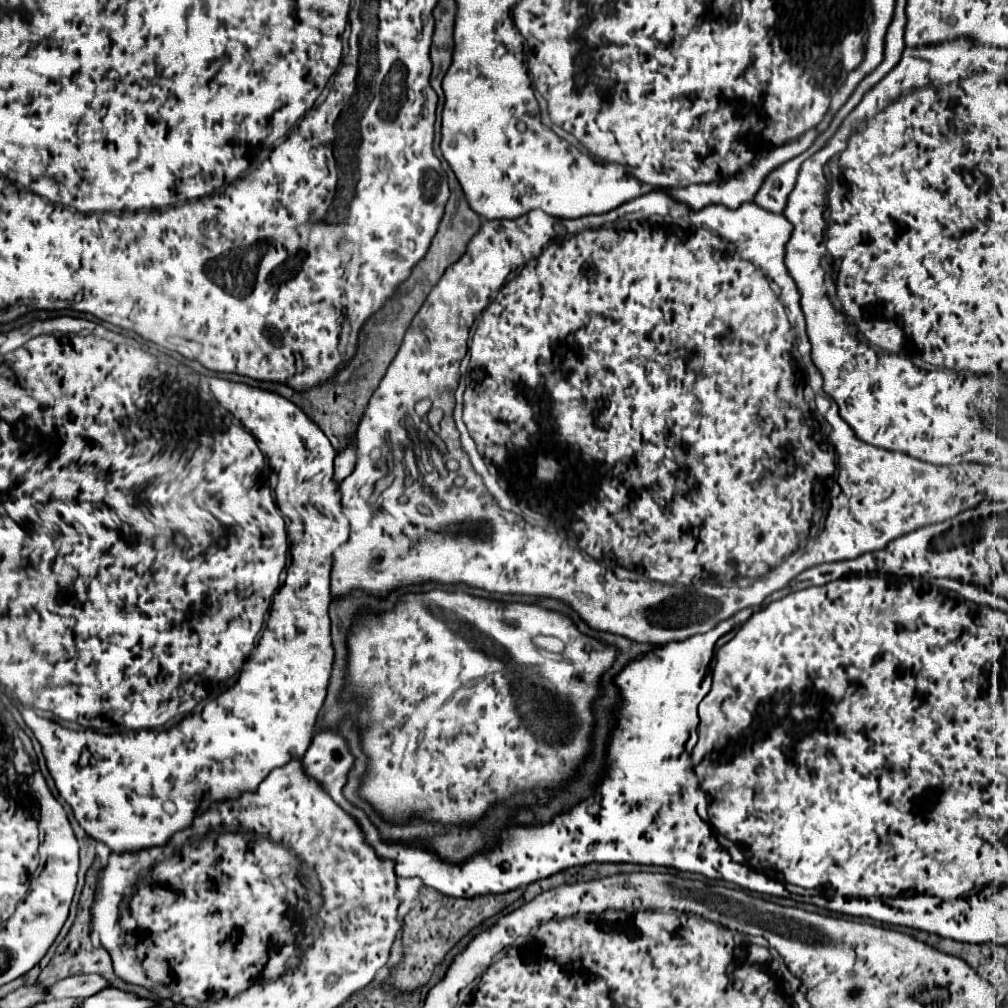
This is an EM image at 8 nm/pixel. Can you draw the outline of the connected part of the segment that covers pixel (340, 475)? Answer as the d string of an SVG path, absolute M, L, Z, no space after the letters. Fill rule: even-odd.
M351 442L351 446L347 450L343 450L343 454L339 452L335 456L335 476L333 476L335 482L341 482L343 478L347 478L351 474L353 466L355 466L355 446Z

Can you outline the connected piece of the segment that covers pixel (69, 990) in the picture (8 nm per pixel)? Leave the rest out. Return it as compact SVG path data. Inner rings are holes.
M79 974L79 976L69 976L63 978L51 986L47 986L47 994L51 998L89 998L95 992L107 988L107 982L99 974Z

